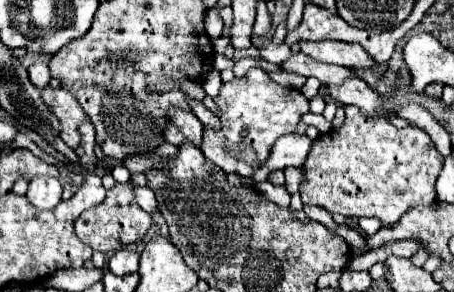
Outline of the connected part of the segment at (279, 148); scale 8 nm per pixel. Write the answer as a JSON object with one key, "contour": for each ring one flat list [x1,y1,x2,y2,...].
{"contour":[[286,134,286,136,278,138,272,152,270,152,268,164,260,166,254,172,252,182,258,184,258,182,268,180,268,174,272,170,282,170,282,168,288,168,288,166,302,168,304,162,306,162,306,156,310,152,310,146,312,146,312,140,304,134]]}

